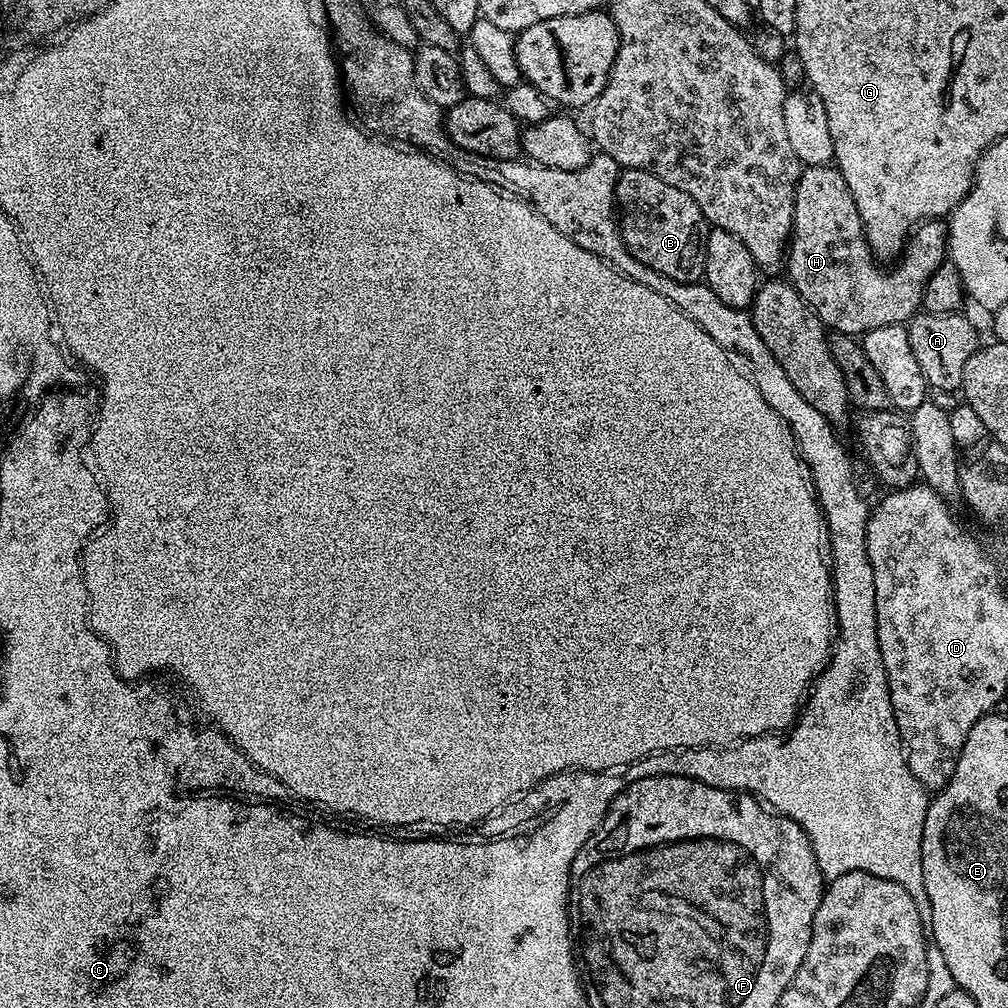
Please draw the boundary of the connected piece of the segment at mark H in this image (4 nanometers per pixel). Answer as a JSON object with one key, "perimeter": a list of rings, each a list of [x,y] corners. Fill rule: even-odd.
{"perimeter":[[[835,166],[823,167],[805,167],[800,174],[800,181],[796,187],[796,201],[794,202],[794,222],[792,223],[792,234],[790,243],[786,249],[786,276],[793,288],[798,290],[798,294],[804,299],[812,308],[813,314],[824,323],[825,329],[831,330],[833,333],[842,336],[855,336],[857,338],[863,337],[865,332],[874,330],[878,326],[890,326],[891,324],[907,325],[912,317],[921,311],[924,303],[924,287],[930,278],[930,274],[934,274],[934,270],[938,270],[938,266],[942,266],[946,262],[948,256],[948,226],[943,219],[926,220],[919,224],[914,229],[911,236],[908,238],[908,243],[904,245],[903,252],[900,253],[894,266],[887,272],[887,267],[881,266],[874,259],[868,239],[864,233],[864,227],[860,221],[858,214],[858,206],[854,206],[854,194],[850,194],[850,190],[846,186],[846,178],[840,172],[840,169]]]}

